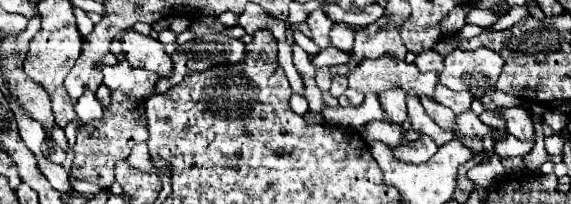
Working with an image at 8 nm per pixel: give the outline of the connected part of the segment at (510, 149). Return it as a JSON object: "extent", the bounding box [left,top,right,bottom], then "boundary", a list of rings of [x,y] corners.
{"extent":[496,135,535,159],"boundary":[[[508,135],[502,141],[496,141],[496,155],[500,159],[508,159],[508,157],[516,157],[526,155],[534,146],[535,141],[524,142],[518,141],[514,135]]]}

